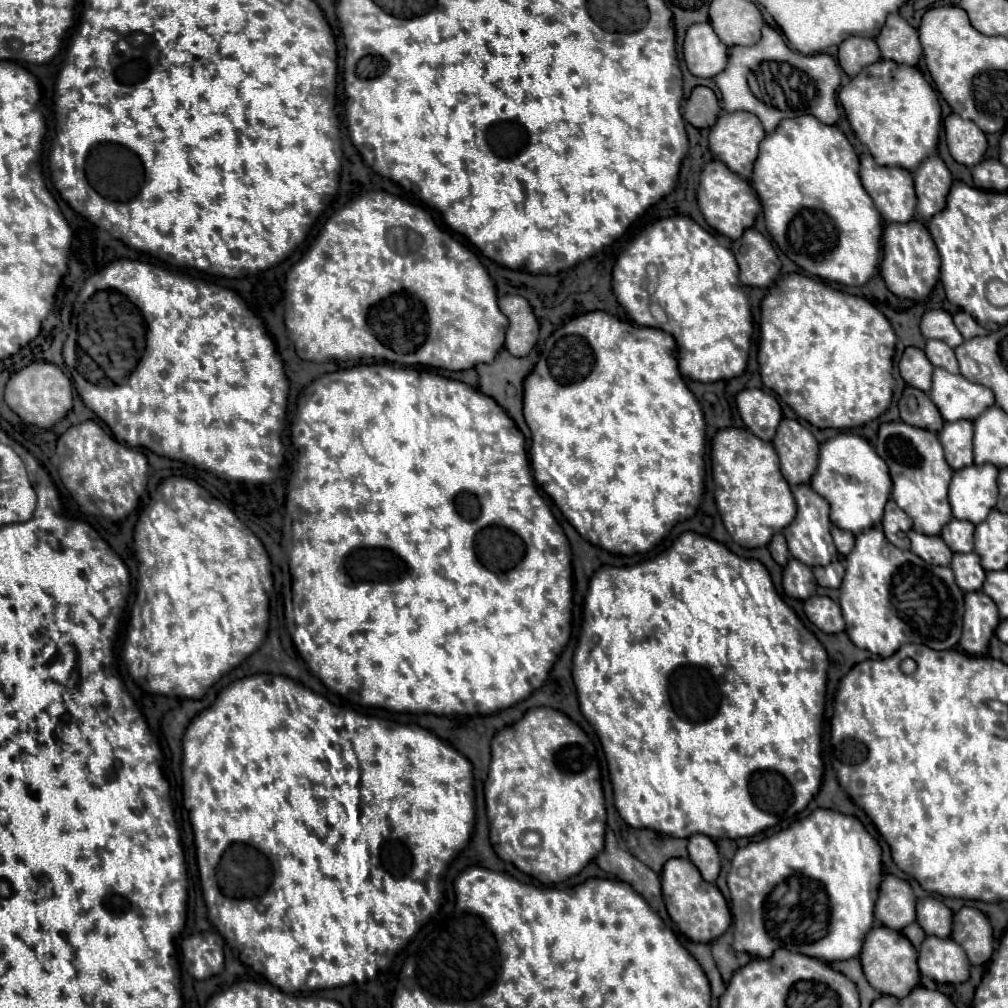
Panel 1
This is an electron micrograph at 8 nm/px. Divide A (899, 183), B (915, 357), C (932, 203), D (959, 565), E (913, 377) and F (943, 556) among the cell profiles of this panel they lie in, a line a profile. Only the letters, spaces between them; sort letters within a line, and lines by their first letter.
A
B E
C
D
F

